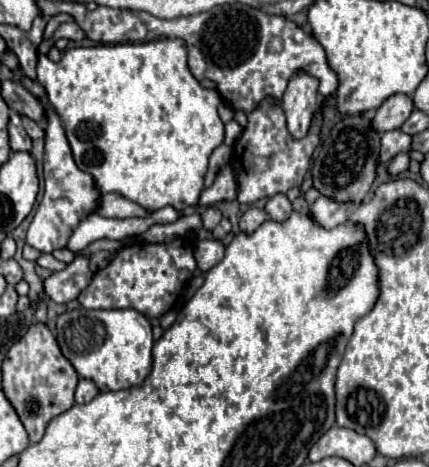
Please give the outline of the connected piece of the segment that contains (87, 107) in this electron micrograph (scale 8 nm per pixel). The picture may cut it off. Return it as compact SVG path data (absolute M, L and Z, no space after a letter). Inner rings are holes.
M163 38L145 44L81 46L65 50L59 62L39 56L37 80L45 88L53 110L63 120L63 128L79 170L89 172L101 194L117 192L145 210L155 212L165 206L183 210L197 204L207 160L223 142L223 122L217 114L221 96L203 88L187 68L187 48L179 38Z

